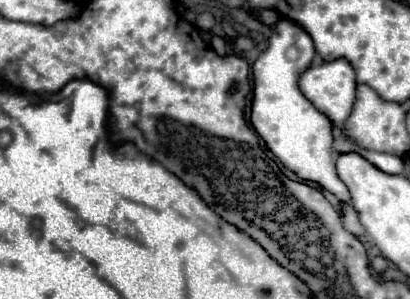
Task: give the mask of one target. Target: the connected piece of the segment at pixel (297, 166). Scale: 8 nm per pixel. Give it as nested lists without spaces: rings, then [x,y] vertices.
[[[279,20],[269,46],[253,64],[251,126],[281,166],[293,170],[303,182],[315,182],[335,194],[341,202],[349,202],[351,196],[347,186],[335,172],[331,122],[299,90],[299,76],[311,66],[313,56],[315,46],[307,32],[291,20]]]

